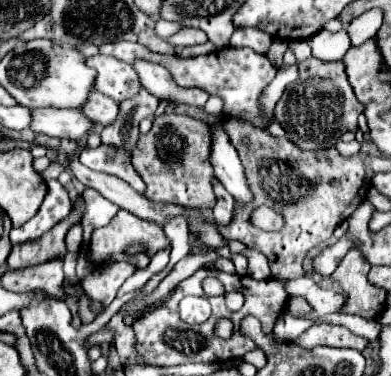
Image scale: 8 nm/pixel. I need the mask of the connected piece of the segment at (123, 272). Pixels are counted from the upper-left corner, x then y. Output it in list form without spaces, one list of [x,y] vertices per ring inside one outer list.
[[[117,262],[109,266],[107,270],[92,271],[82,279],[81,285],[84,291],[91,296],[91,300],[101,302],[109,306],[113,298],[117,296],[121,284],[135,272],[137,268],[129,262]]]

